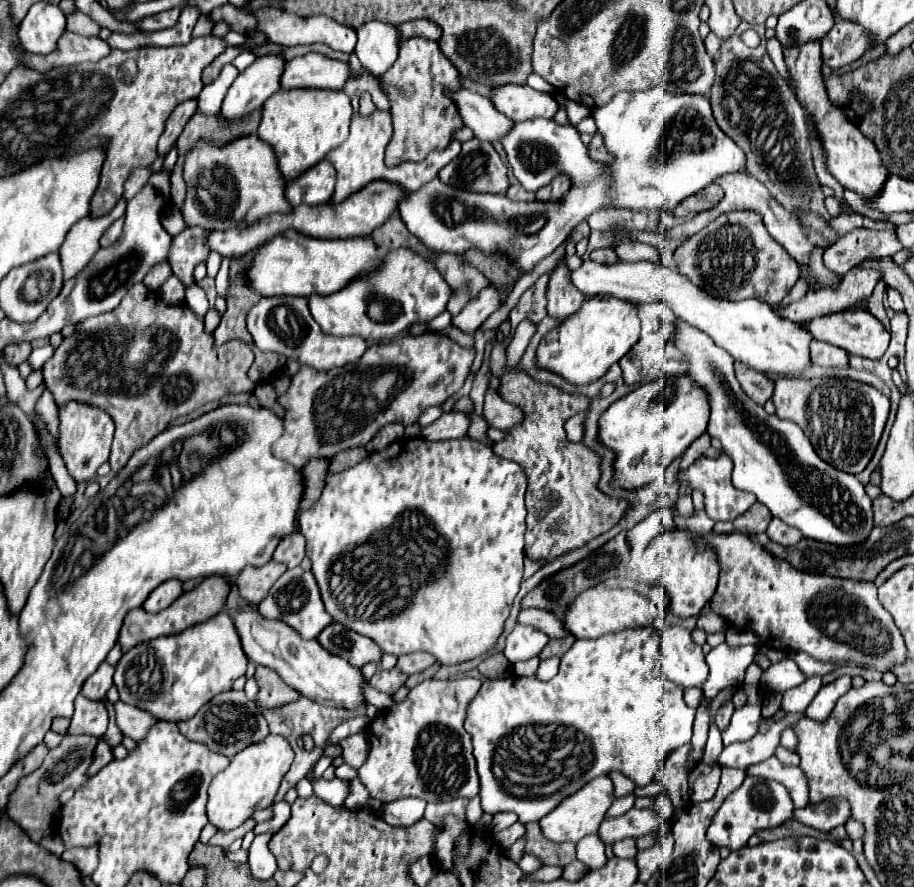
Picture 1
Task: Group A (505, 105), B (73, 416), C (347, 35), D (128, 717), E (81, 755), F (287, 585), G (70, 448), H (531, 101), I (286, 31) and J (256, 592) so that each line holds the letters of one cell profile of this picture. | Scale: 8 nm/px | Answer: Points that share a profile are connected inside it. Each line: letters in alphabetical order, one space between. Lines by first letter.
A H
B G
C I
D
E
F
J

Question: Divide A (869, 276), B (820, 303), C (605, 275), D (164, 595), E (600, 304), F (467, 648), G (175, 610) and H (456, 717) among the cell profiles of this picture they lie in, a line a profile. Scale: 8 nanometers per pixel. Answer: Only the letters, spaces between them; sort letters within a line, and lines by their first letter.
A B
C
D
E
F
G
H

